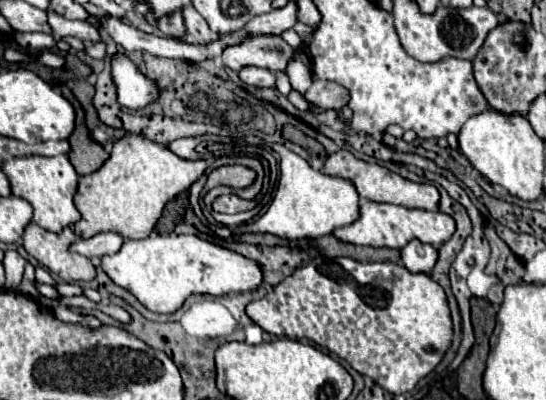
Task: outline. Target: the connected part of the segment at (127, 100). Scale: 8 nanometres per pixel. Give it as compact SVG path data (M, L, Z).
M122 53L114 55L114 83L118 87L118 103L128 109L142 109L146 103L158 99L158 87L144 77L138 67Z

